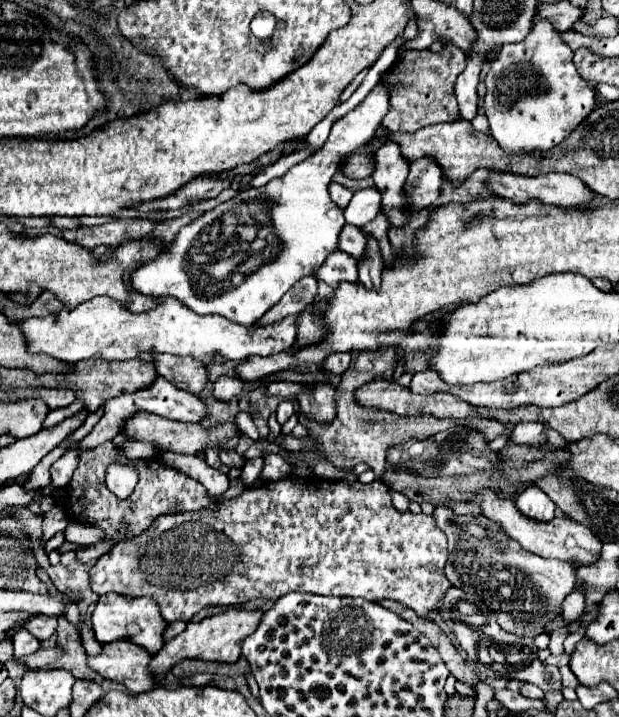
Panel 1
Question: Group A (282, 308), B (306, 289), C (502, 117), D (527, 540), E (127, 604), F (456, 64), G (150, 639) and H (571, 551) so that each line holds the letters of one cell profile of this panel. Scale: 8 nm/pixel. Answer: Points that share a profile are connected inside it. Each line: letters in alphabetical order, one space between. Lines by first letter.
A B
C
D H
E G
F

